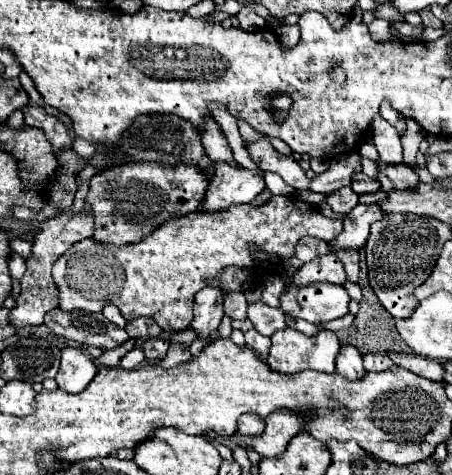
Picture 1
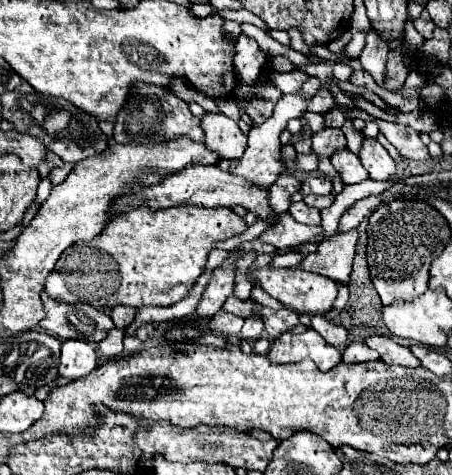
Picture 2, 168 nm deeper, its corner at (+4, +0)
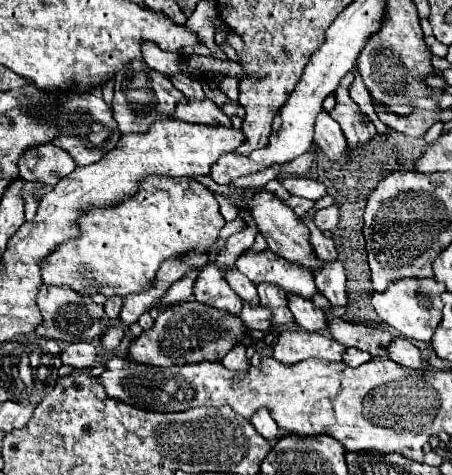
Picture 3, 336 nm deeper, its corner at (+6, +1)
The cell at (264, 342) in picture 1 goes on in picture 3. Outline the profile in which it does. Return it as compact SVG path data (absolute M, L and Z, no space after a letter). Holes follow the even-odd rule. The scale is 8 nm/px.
M233 268L231 272L227 272L225 280L227 280L227 284L243 298L243 302L249 302L249 304L257 304L257 302L259 302L257 288L255 288L239 270Z

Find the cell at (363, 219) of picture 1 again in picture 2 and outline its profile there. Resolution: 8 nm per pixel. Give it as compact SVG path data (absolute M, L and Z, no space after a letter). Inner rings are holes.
M355 229L351 233L335 233L329 241L321 243L315 253L309 253L301 263L301 267L325 275L339 285L347 285L355 255L355 243L357 243Z

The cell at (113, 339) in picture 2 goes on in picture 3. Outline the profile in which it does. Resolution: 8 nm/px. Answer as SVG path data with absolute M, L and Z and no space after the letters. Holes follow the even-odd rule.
M201 270L191 272L189 276L185 276L185 280L179 280L177 284L173 284L173 288L169 288L169 292L165 294L165 300L161 300L161 304L157 304L159 310L163 310L165 306L173 306L175 302L183 302L187 298L191 298L193 294L193 284L197 280L197 276L201 274Z

